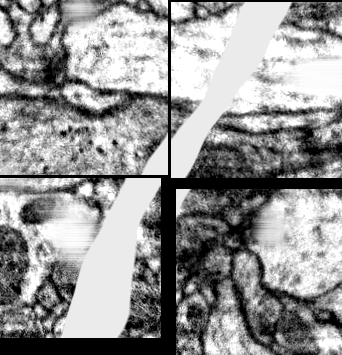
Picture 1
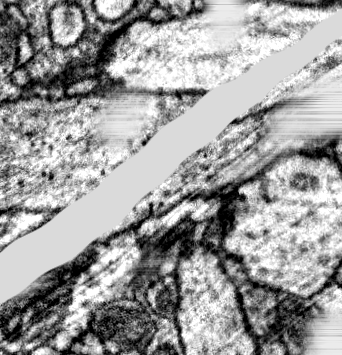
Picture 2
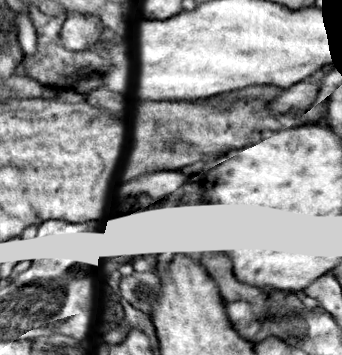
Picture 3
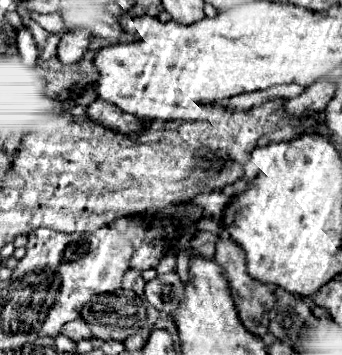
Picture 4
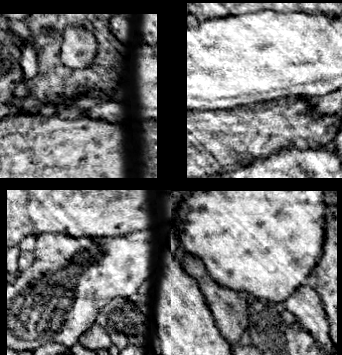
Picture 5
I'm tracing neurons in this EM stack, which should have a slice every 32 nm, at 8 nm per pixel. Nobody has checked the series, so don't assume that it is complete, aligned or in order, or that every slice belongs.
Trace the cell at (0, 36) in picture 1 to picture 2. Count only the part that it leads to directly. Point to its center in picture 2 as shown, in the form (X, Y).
(24, 45)

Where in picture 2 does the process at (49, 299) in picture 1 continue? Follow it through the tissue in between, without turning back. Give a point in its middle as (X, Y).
(90, 346)

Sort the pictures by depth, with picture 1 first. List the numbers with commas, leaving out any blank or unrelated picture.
1, 4, 3, 5, 2

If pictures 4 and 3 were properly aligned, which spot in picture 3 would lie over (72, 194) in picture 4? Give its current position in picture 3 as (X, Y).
(78, 184)

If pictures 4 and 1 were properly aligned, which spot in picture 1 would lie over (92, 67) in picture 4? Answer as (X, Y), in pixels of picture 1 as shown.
(64, 45)

